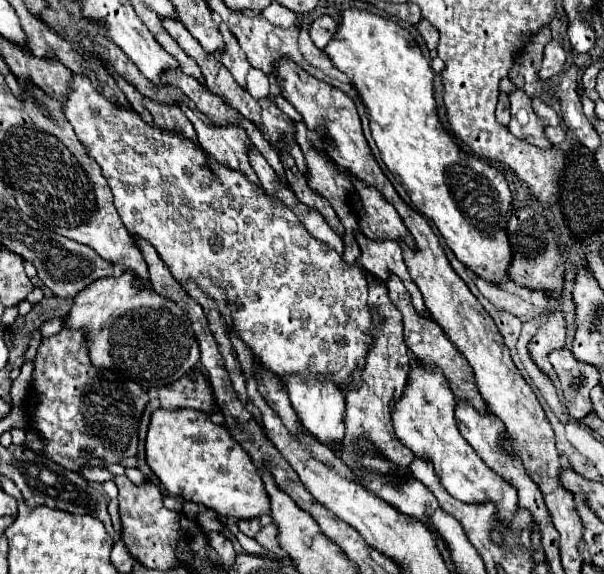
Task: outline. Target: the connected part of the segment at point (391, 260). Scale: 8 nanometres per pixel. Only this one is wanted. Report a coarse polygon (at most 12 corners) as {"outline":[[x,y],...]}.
{"outline":[[366,242],[358,264],[380,280],[396,274],[426,316],[398,242]]}

